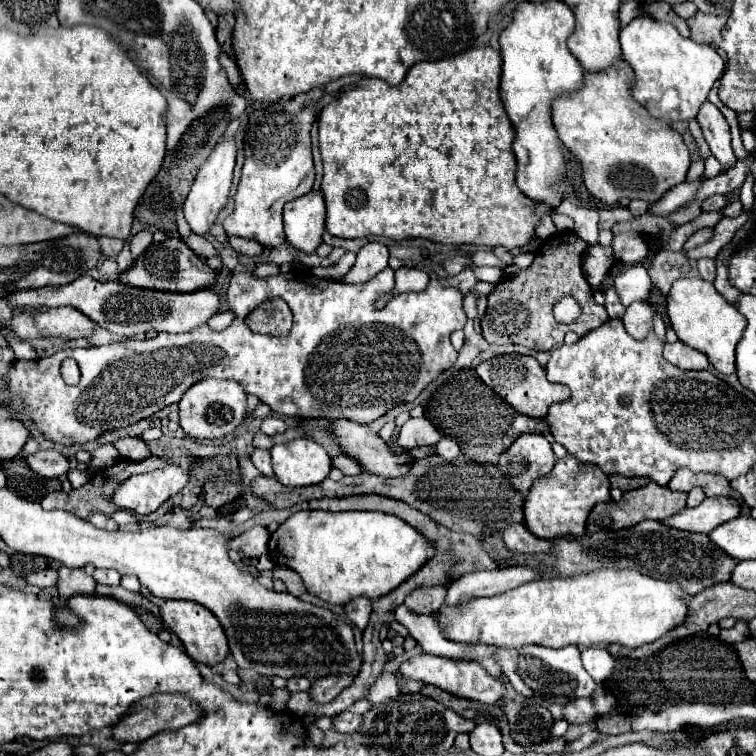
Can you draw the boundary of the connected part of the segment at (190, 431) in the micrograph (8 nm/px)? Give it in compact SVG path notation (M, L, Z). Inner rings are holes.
M206 378L200 380L198 384L192 384L184 392L178 406L180 406L180 426L190 438L214 440L226 434L234 434L236 428L242 424L246 410L246 392L234 380Z

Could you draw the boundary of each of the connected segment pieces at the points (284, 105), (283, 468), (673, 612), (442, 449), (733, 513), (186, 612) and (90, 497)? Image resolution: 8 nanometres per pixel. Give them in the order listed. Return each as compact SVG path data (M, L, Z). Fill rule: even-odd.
M314 88L290 100L278 100L264 108L256 108L248 116L244 134L244 168L242 180L234 194L234 212L224 220L228 236L240 236L276 248L286 242L282 226L282 208L294 198L296 188L314 176L310 150L310 128L318 116L316 104L324 96L324 88Z
M310 438L276 444L272 450L274 476L284 486L310 486L322 482L330 472L328 452Z
M598 570L582 576L570 578L548 578L522 584L490 598L474 598L466 604L442 606L434 618L446 628L446 636L462 644L492 644L498 648L518 648L526 644L564 648L570 644L624 644L628 648L638 648L642 644L662 638L666 632L682 624L688 612L688 600L682 596L682 586L678 582L666 582L652 576L644 576L638 570Z
M442 438L442 440L436 444L436 454L444 456L446 460L452 460L452 458L456 458L456 456L460 454L460 448L458 448L458 444L456 444L454 440Z
M716 496L716 498L704 498L704 502L696 508L686 508L684 512L678 512L670 516L664 524L686 530L686 532L712 532L716 526L740 516L740 504L736 498L730 496Z
M164 600L164 604L160 606L160 612L162 612L162 618L164 618L166 626L182 640L184 650L188 652L188 656L194 662L214 666L214 664L220 664L230 654L230 648L226 644L226 634L222 632L222 626L218 624L218 618L210 610L206 610L202 604Z
M120 460L114 466L96 472L92 480L82 488L72 490L68 494L64 490L52 492L40 504L44 510L62 508L66 512L74 512L74 516L82 520L88 520L90 514L96 512L112 514L116 512L112 504L112 492L116 492L116 488L136 472L142 472L142 462Z

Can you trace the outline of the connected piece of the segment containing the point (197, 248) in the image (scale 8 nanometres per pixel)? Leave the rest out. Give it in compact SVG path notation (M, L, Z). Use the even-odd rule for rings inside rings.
M190 234L188 238L186 238L186 244L198 254L198 256L206 256L206 258L210 258L210 256L218 256L218 252L216 252L216 248L204 238L204 236L198 236L198 234Z

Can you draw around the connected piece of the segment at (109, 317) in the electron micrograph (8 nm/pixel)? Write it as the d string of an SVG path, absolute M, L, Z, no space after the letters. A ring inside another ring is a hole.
M82 276L66 286L50 286L50 288L36 288L36 290L22 290L12 292L8 298L12 308L56 308L56 306L72 306L86 314L90 320L100 324L102 328L130 338L136 334L146 334L148 330L166 332L166 334L182 334L190 332L202 324L206 324L216 312L220 312L222 296L216 294L212 288L200 288L194 294L180 294L180 292L158 292L148 288L134 288L114 282L100 282L92 276Z

